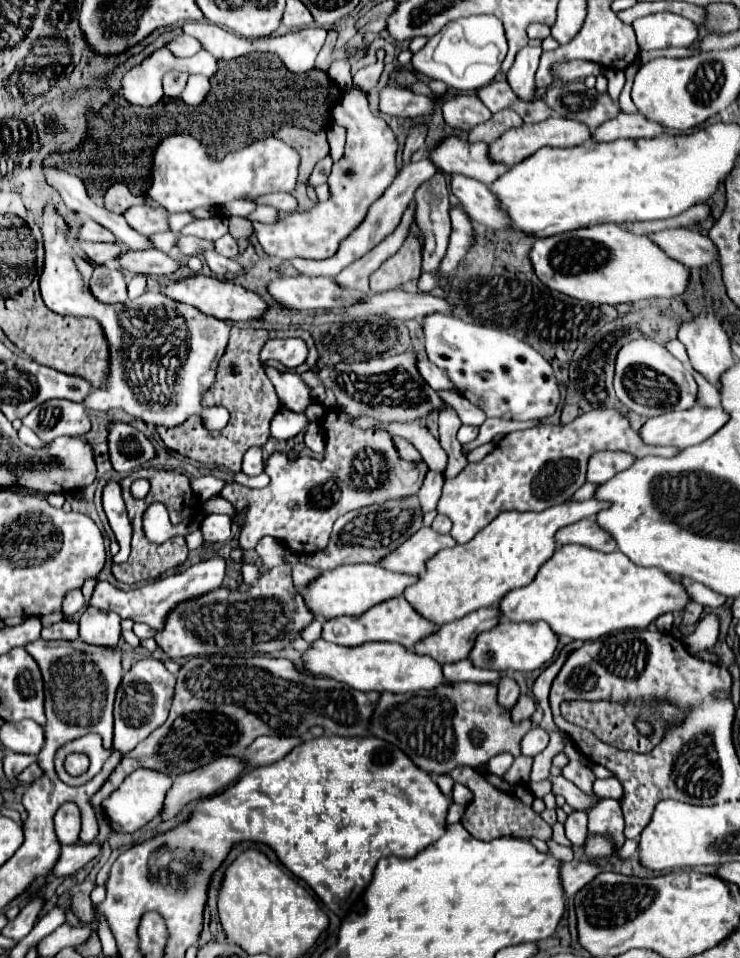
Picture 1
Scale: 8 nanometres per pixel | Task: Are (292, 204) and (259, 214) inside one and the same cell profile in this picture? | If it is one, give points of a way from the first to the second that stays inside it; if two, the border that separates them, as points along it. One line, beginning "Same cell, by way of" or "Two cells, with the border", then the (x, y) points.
Two cells, with the border (257, 206), (265, 204), (273, 205), (274, 207), (276, 207), (276, 209), (279, 209), (279, 212), (281, 214)

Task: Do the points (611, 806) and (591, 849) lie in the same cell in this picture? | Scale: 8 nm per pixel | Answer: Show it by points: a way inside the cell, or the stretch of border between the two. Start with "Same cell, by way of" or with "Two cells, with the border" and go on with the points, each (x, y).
Two cells, with the border (587, 839), (592, 838), (596, 835), (607, 836), (607, 838), (611, 839), (615, 852)

